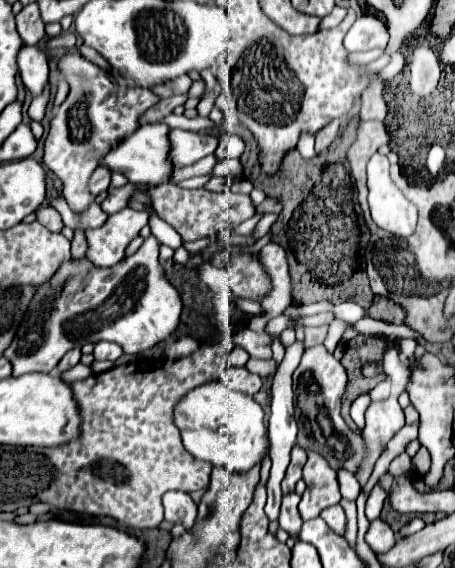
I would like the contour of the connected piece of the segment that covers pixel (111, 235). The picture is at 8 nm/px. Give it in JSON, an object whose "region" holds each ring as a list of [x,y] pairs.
{"region":[[[124,207],[122,211],[108,217],[108,221],[88,231],[88,259],[96,267],[112,267],[116,265],[128,247],[128,243],[138,237],[140,229],[148,223],[146,211],[136,211],[132,207]]]}

